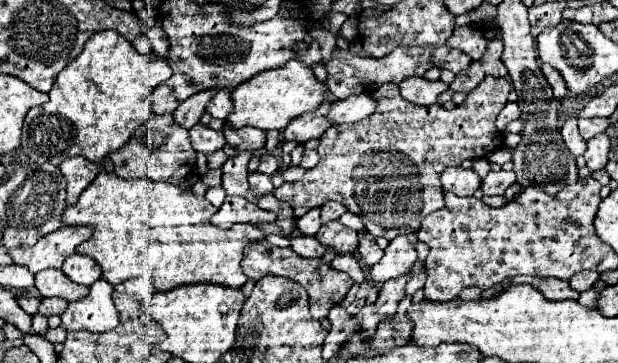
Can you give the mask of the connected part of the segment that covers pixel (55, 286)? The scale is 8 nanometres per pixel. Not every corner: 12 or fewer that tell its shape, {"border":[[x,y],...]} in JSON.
{"border":[[59,269],[35,275],[43,297],[79,301],[89,287],[77,285]]}

